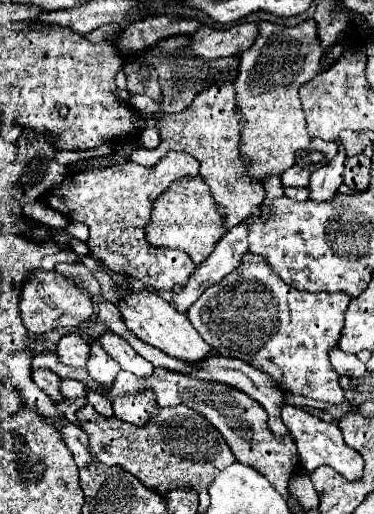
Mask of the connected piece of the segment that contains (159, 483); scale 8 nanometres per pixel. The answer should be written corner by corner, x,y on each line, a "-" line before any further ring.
85,404
77,410
77,422
89,436
91,452
99,462
107,466
121,466
159,496
165,496
181,486
203,492
209,488
217,472
221,472
221,468
235,462
235,456
225,444
221,432
217,432
217,428
213,428
205,416
197,414
185,404
159,408
159,412
151,416
145,426
125,424
115,416
103,418
91,404

